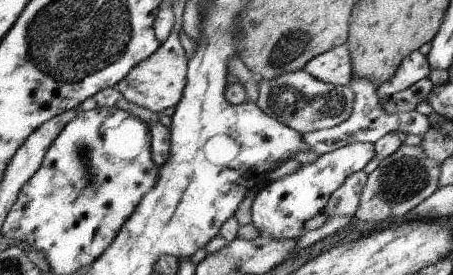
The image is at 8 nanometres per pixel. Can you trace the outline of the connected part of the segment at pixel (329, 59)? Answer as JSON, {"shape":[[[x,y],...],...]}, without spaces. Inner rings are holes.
{"shape":[[[346,44],[332,48],[310,60],[304,71],[318,81],[335,86],[349,86],[354,77]]]}

